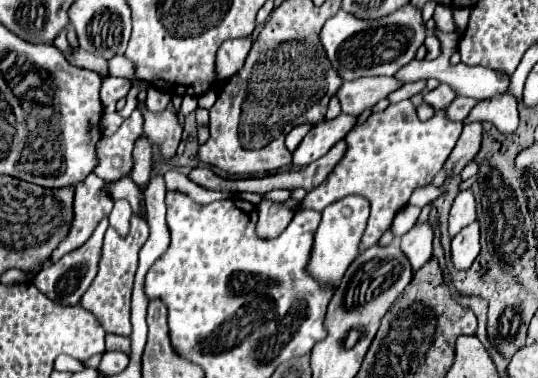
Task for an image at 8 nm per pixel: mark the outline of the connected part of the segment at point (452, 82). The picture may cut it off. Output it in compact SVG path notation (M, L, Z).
M435 28L434 35L442 43L442 55L434 61L412 61L408 65L404 65L400 69L400 73L394 75L394 79L400 79L402 83L412 83L412 81L422 81L422 79L438 79L440 83L448 83L456 95L464 95L464 97L474 97L478 101L482 99L492 99L496 95L502 95L508 87L508 75L502 75L502 73L496 73L492 69L486 69L486 67L470 67L470 65L450 65L450 55L457 50L459 37L456 33L445 33Z

